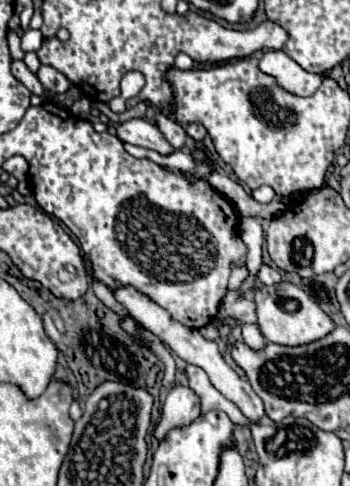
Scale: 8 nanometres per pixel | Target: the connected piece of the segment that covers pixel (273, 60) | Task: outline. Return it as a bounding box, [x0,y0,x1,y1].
[260,51,322,97]

